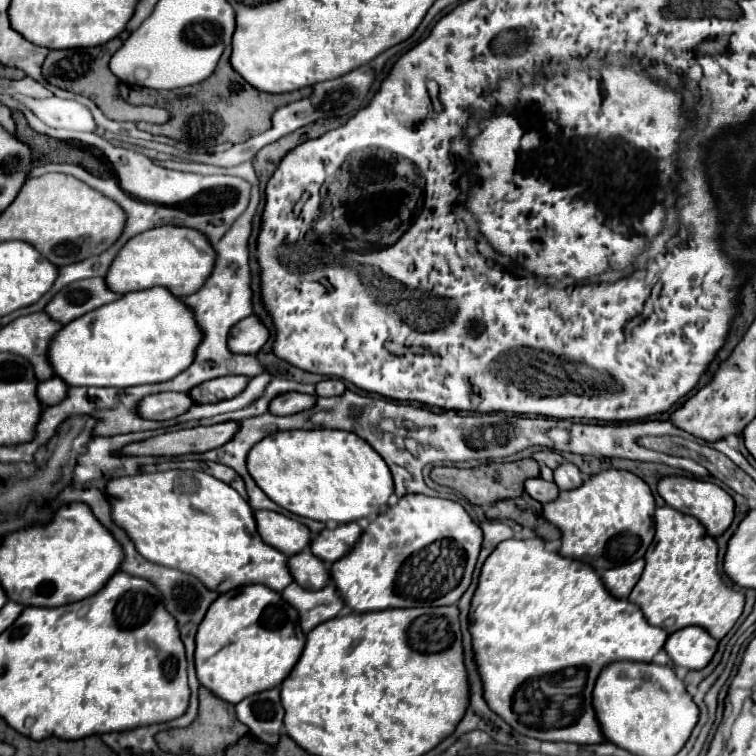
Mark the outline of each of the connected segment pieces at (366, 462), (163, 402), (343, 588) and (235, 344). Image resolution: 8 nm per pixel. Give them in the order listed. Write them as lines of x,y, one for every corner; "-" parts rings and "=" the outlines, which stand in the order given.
337,429
277,431
253,445
247,469
279,507
321,523
375,517
393,493
391,471
381,455
355,433
=
161,393
161,395
147,395
139,403
139,415
143,419
171,419
185,413
193,405
187,393
=
405,495
401,497
393,507
389,507
383,515
379,515
377,519
373,519
369,523
369,527
361,533
361,543
357,543
357,547
353,547
353,551
349,551
349,555
345,555
345,559
337,559
337,563
331,565
331,581
335,583
339,595
343,597
345,605
351,607
353,611
379,611
379,609
391,609
391,607
441,607
441,605
455,605
459,601
459,597
465,593
465,589
471,583
471,573
475,569
479,551
481,551
481,541
483,541
483,533
479,529
479,525
473,523
473,519
469,517
469,513
463,509
461,503
451,501
451,499
439,499
439,497
427,497
427,495
=
251,315
239,321
231,329
227,347
237,355
255,355
265,345
267,339
269,339
269,331
265,329
265,325
255,315

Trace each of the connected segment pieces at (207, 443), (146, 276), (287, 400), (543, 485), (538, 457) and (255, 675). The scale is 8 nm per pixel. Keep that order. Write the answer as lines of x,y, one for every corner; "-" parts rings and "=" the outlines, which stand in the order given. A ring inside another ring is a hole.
235,421
211,425
211,427
195,427
195,429
181,429
181,431
171,431
163,435
155,435
145,441
129,443
117,455
163,455
163,457
177,457
177,455
189,455
189,453
205,453
211,449
221,447
227,443
235,431
237,431
=
163,225
131,237
115,255
105,283
109,283
109,287
113,287
119,295
161,285
175,297
185,297
197,291
211,275
215,265
213,259
215,251
203,233
189,227
=
283,393
283,395
277,395
269,403
269,413
273,413
273,415
293,415
293,413
307,411
313,405
315,405
315,397
313,395
305,395
305,393
=
535,477
535,479
527,479
525,481
525,491
539,503
549,503
553,499
557,499
559,495
559,487
555,483
549,483
541,477
=
537,451
537,453
533,453
533,459
537,463
543,463
543,465
551,467
551,469
557,469
563,463
561,453
557,453
557,451
=
241,587
241,591
235,591
235,593
229,593
229,595
219,595
219,599
215,599
209,607
209,611
205,613
205,619
201,621
201,627
197,629
197,635
195,635
195,671
197,671
197,679
201,685
205,685
209,691
213,691
217,697
221,697
223,701
235,705
239,703
241,699
257,693
257,691
265,691
265,689
273,689
277,685
281,685
281,681
289,675
289,671
295,667
301,651
303,651
303,645
305,645
305,633
301,631
299,627
299,615
297,611
285,603
281,599
281,595
277,595
277,591
269,591
269,587

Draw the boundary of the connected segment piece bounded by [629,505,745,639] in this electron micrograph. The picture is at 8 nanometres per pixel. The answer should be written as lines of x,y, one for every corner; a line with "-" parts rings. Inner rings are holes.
663,505
655,511
655,539
645,553
645,571
629,601
639,603
645,619
667,633
697,625
713,639
723,639
743,613
745,595
723,583
717,571
717,543
705,527
693,515

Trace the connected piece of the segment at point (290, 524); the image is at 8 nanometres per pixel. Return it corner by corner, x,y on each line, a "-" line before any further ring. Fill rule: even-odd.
253,511
253,515
261,539
283,555
291,557
309,547
311,533
303,523
275,511

